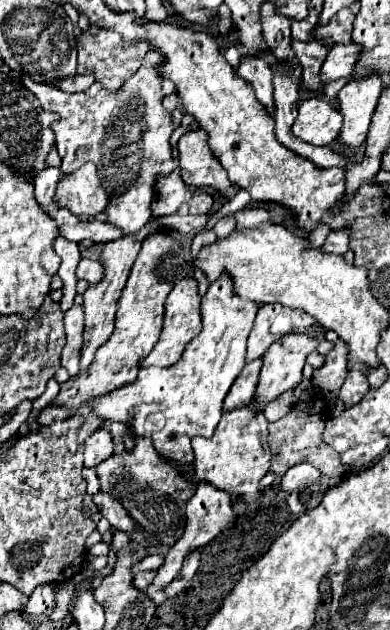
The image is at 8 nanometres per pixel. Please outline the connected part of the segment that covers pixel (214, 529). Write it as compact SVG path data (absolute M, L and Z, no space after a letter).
M199 482L199 484L197 484L197 490L195 490L195 494L187 500L186 506L187 520L185 532L183 532L183 536L179 538L179 542L175 542L175 544L169 548L169 552L165 554L165 564L157 570L157 576L155 576L153 584L147 588L147 594L153 598L153 602L155 602L157 606L165 602L165 594L161 592L161 586L169 584L169 582L179 574L183 558L185 558L191 550L195 550L195 548L205 546L207 542L211 542L211 540L227 526L227 522L231 522L231 518L233 518L233 498L231 498L231 494L223 494L223 490L215 490L215 486L211 486L209 482Z

